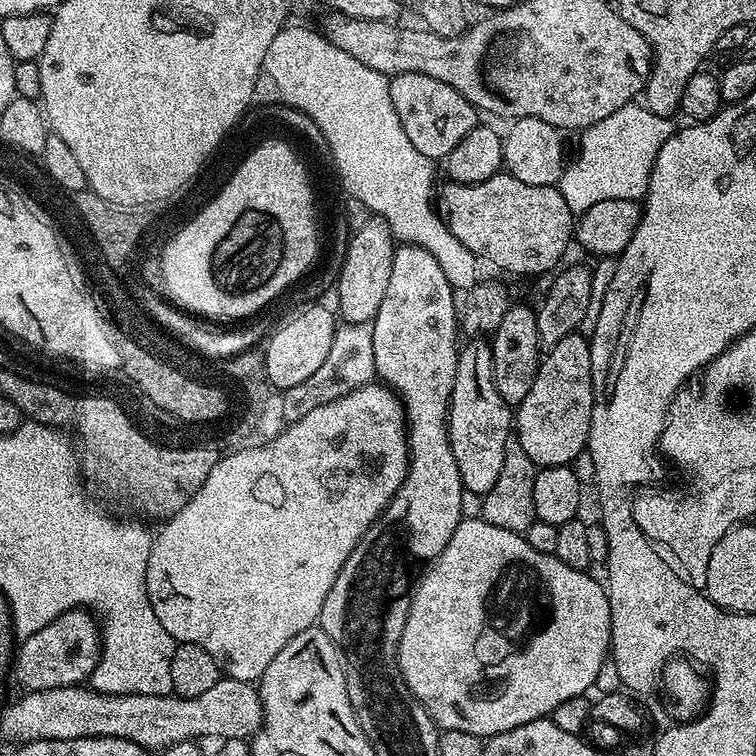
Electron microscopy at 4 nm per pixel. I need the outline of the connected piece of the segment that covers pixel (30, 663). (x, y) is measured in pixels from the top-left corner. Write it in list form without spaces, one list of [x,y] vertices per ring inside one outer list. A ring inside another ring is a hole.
[[[71,608],[66,614],[54,618],[54,622],[50,622],[50,626],[42,626],[42,630],[38,630],[38,634],[30,634],[19,641],[10,665],[11,679],[16,679],[21,684],[21,689],[30,692],[54,690],[55,688],[75,688],[83,685],[91,677],[96,663],[100,661],[101,647],[102,632],[93,613],[83,608]]]

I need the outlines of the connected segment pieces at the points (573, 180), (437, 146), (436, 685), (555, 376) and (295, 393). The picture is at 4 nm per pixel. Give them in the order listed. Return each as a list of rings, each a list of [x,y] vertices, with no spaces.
[[[631,102],[579,133],[580,149],[560,176],[558,187],[574,214],[610,198],[643,201],[658,158],[658,150],[678,131],[667,116],[654,114],[643,103]]]
[[[411,72],[398,74],[389,79],[390,102],[394,102],[394,110],[398,113],[398,122],[402,122],[402,130],[406,130],[406,138],[414,142],[414,150],[418,154],[426,154],[433,162],[443,161],[474,130],[478,123],[478,110],[454,86],[446,86],[446,82],[438,82],[438,78],[430,78],[430,74]]]
[[[482,518],[461,519],[446,550],[442,550],[439,558],[432,561],[414,585],[410,614],[406,618],[406,630],[402,632],[398,646],[402,678],[414,698],[431,714],[437,729],[466,730],[466,734],[474,734],[481,738],[497,736],[506,730],[514,730],[514,726],[526,726],[526,722],[551,717],[555,708],[561,702],[566,702],[566,698],[585,695],[589,691],[587,688],[591,689],[595,685],[598,670],[602,670],[605,660],[610,656],[612,619],[605,585],[601,581],[599,584],[590,575],[587,571],[568,566],[555,555],[538,554],[538,550],[534,550],[519,532],[502,530],[502,526],[494,526]]]
[[[579,331],[566,334],[566,338],[558,342],[558,346],[549,348],[543,353],[540,369],[534,378],[534,386],[530,386],[530,394],[522,398],[522,402],[514,412],[514,438],[522,442],[522,450],[526,450],[530,462],[534,462],[537,469],[571,465],[578,458],[578,454],[587,449],[592,408],[596,404],[597,395],[598,393],[592,389],[588,336]]]
[[[341,323],[334,334],[330,354],[326,354],[326,362],[322,362],[322,366],[318,366],[318,370],[314,370],[314,374],[310,374],[310,378],[306,378],[306,382],[289,388],[283,393],[285,421],[300,420],[306,414],[310,414],[310,410],[328,402],[334,402],[338,398],[358,390],[364,384],[373,383],[375,371],[371,323]]]

